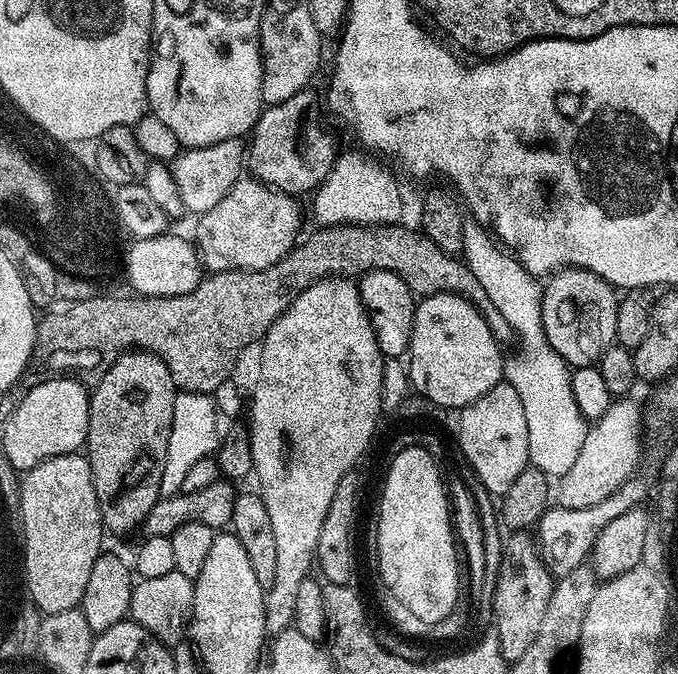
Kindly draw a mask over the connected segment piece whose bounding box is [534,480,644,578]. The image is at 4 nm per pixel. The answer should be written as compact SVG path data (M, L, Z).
M625 482L622 487L610 498L598 502L589 508L562 508L549 506L542 514L542 518L534 525L534 539L537 548L540 549L540 557L553 577L559 578L570 574L570 570L578 570L585 567L589 559L595 540L604 526L626 514L631 508L639 508L638 501L643 496L643 484Z

